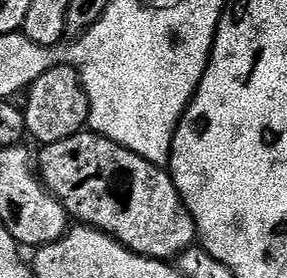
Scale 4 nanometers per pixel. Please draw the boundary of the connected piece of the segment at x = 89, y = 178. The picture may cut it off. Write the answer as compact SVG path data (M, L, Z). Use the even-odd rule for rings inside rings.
M82 130L71 138L63 138L63 142L44 145L40 151L41 157L36 157L35 168L41 177L41 183L78 225L99 230L119 241L127 250L152 260L176 261L198 243L195 222L175 186L173 177L164 167L139 158L139 154L131 154L131 150L92 130Z

